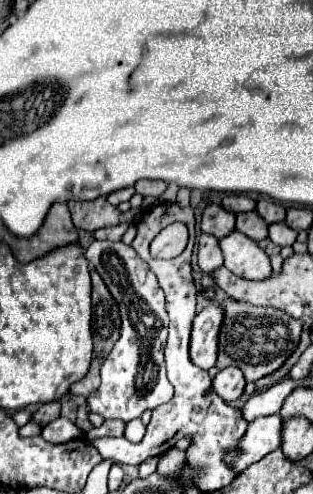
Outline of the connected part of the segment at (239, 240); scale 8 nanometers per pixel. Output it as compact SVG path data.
M232 231L220 239L220 249L224 255L224 267L242 279L262 281L270 277L272 267L268 255L258 247L256 241L248 239L240 231Z

